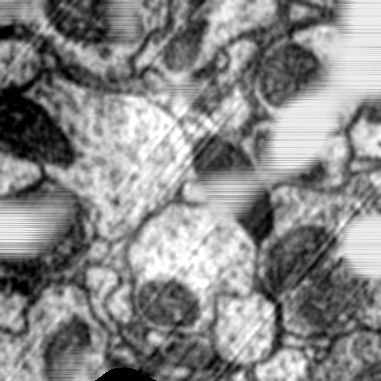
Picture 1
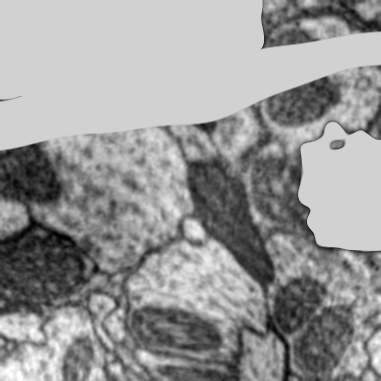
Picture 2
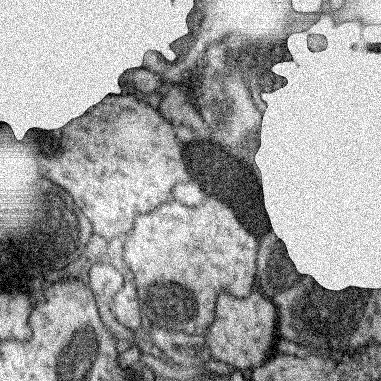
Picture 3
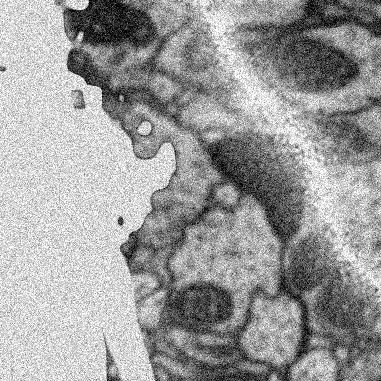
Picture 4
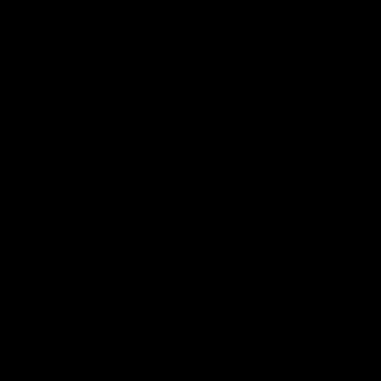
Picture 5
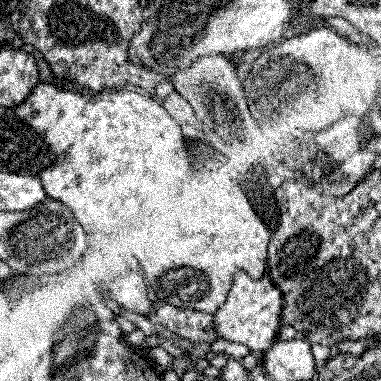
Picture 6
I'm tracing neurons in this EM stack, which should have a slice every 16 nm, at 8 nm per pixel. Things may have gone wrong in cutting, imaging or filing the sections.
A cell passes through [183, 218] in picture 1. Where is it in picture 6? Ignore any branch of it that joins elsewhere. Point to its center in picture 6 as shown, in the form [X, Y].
[192, 247]

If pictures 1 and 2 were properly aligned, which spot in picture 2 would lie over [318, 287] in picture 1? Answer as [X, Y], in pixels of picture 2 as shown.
[313, 332]

